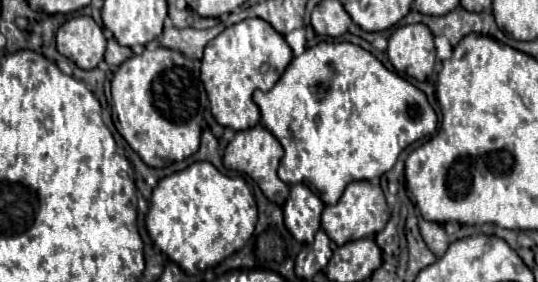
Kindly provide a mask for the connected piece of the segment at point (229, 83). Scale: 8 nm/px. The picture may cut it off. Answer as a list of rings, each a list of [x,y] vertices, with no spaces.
[[[262,18],[242,20],[210,40],[204,48],[200,76],[216,122],[232,130],[246,130],[256,126],[260,122],[260,110],[253,101],[254,90],[270,90],[290,60],[292,52],[284,36]]]

